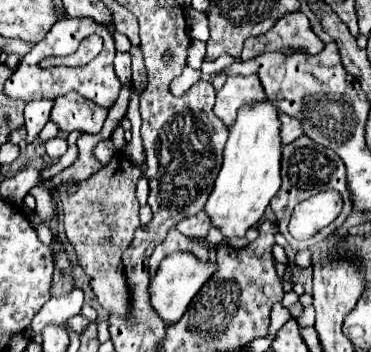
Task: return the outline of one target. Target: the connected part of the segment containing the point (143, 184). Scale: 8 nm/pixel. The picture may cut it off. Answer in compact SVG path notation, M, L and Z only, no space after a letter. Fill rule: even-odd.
M142 165L142 175L140 175L140 179L138 179L138 187L136 187L136 195L138 195L140 205L146 205L146 201L148 201L148 191L150 191L150 187L148 187L148 179L144 179L144 167L146 167L146 165Z

